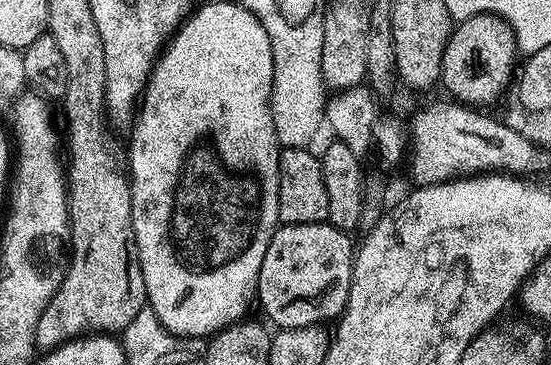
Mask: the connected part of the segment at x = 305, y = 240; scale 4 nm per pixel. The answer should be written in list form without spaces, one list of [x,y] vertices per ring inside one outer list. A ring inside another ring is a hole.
[[[330,222],[282,224],[274,231],[260,266],[256,300],[275,329],[322,326],[325,320],[334,322],[341,316],[348,302],[356,251],[355,241],[346,236]]]

